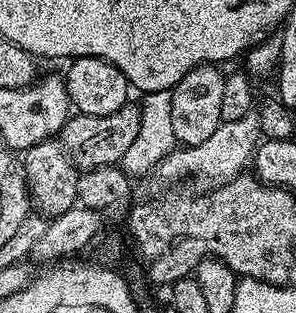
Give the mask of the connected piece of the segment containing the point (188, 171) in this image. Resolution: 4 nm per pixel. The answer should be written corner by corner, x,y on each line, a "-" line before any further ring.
252,113
241,117
232,123
222,122
211,137
196,147
186,147
172,150
158,163
157,174
165,182
171,183
174,179
183,179
186,175
192,175
195,179
204,179
207,185
219,185
228,183
236,175
244,170
243,167
252,162
255,149
261,142
259,133
259,116

